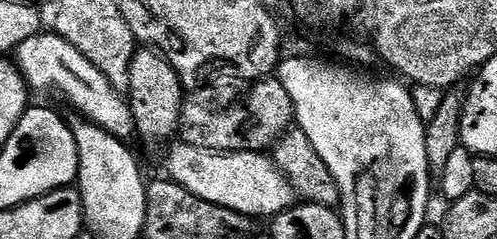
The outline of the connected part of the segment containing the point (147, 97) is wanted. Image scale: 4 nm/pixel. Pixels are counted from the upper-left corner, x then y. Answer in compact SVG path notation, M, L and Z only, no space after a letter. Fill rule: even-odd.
M149 48L135 49L128 68L128 101L137 137L170 138L179 133L184 105L182 89L182 78L163 54Z

